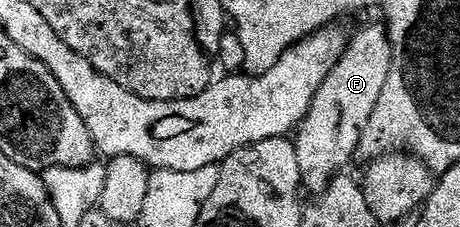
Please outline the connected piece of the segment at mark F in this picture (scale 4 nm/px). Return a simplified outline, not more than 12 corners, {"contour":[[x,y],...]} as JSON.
{"contour":[[349,38],[294,135],[300,177],[323,191],[360,146],[392,46]]}

